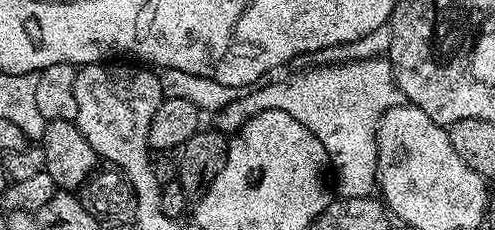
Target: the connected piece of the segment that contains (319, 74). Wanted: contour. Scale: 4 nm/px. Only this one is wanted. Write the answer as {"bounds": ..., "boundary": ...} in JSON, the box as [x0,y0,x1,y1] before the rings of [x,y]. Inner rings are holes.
{"bounds":[213,57,401,198],"boundary":[[[386,57],[356,58],[343,60],[340,66],[315,66],[312,70],[303,70],[300,74],[292,73],[287,82],[272,84],[267,88],[254,87],[247,96],[226,104],[225,108],[213,114],[214,129],[222,134],[234,136],[251,118],[252,114],[269,112],[270,110],[284,110],[293,116],[293,120],[301,120],[327,153],[330,169],[333,171],[333,186],[340,198],[369,198],[376,193],[377,183],[375,169],[377,168],[377,143],[375,136],[379,133],[379,119],[383,113],[391,109],[400,101],[401,95],[395,84],[395,77],[391,71],[391,63]]]}

